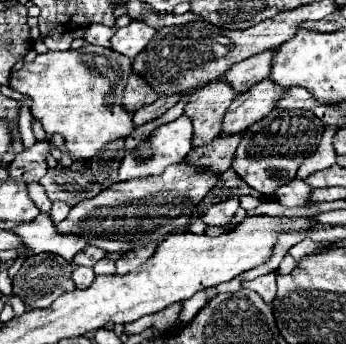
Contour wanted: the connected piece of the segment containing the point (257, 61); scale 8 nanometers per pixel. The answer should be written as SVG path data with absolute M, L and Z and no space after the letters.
M262 52L262 56L252 56L250 60L238 62L238 64L234 64L234 68L230 68L226 72L224 78L234 88L236 96L248 92L254 84L258 84L258 82L268 78L272 54L274 52Z

